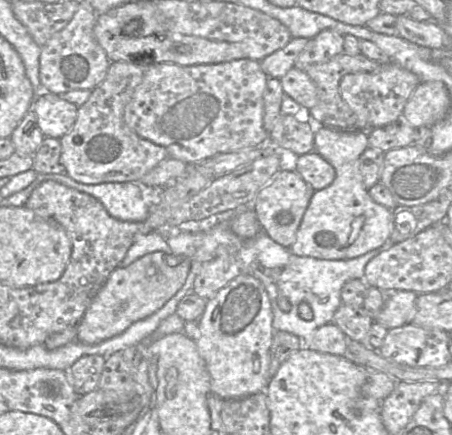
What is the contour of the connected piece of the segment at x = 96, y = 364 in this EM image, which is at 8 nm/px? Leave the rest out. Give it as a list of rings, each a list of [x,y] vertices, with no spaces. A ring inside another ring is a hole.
[[[85,355],[67,370],[73,389],[79,396],[98,387],[105,361],[101,355]]]

